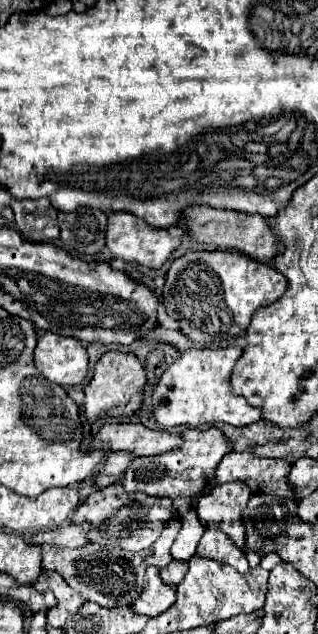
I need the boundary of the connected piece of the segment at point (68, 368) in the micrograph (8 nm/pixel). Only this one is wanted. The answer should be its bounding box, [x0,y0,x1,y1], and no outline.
[33,332,87,386]

